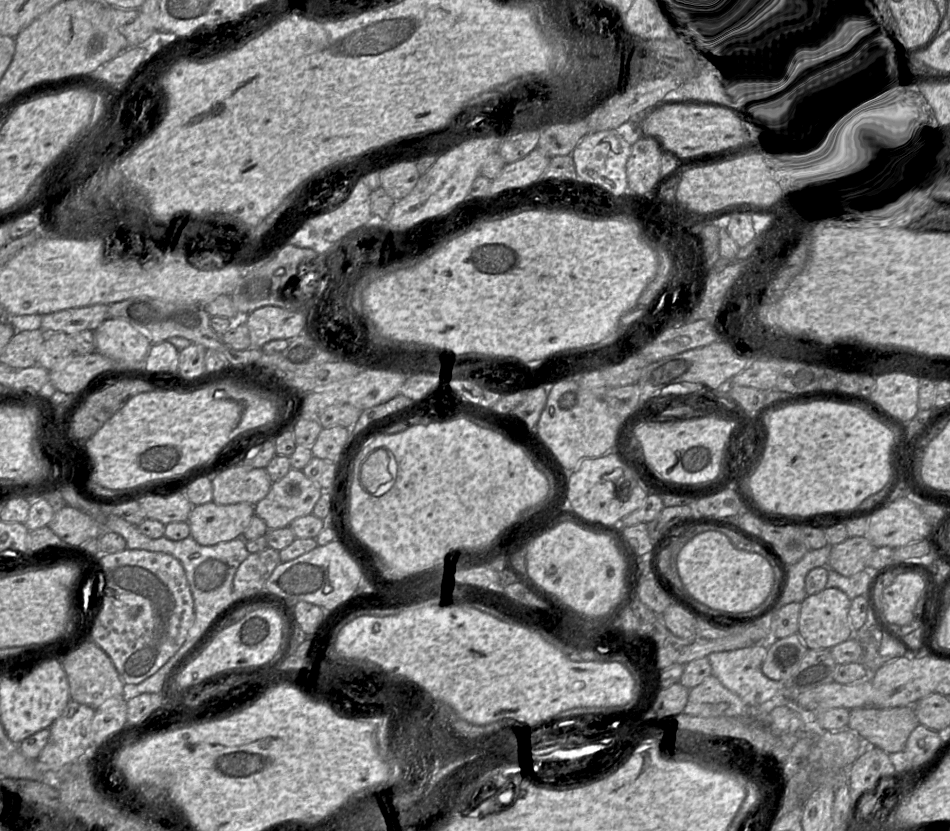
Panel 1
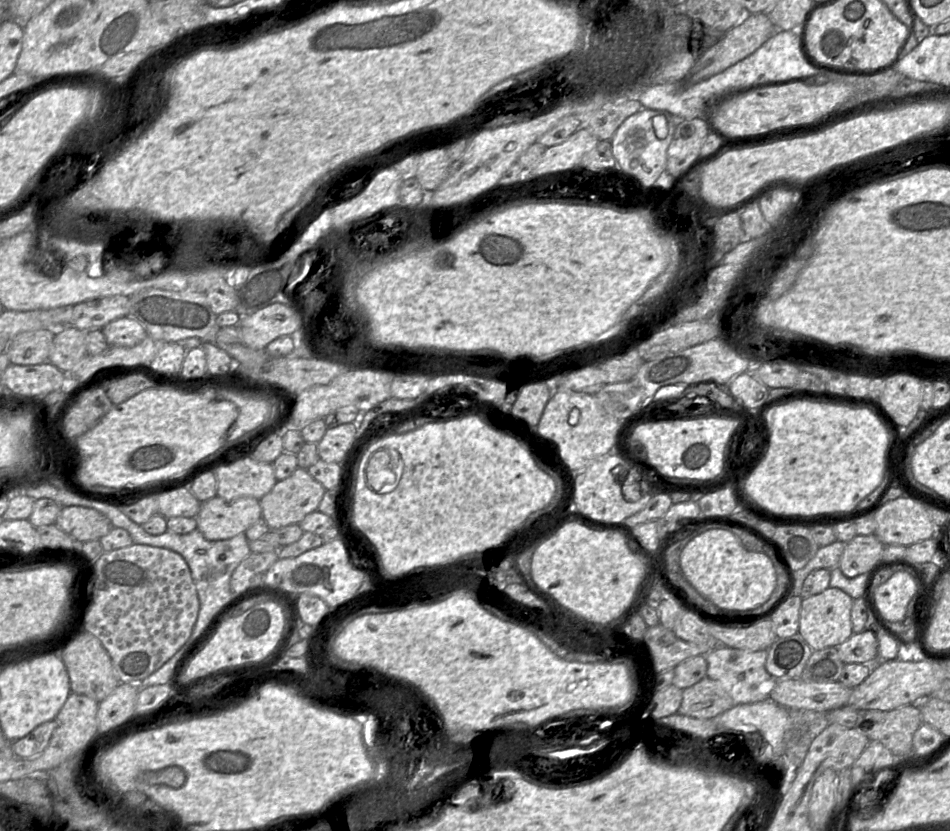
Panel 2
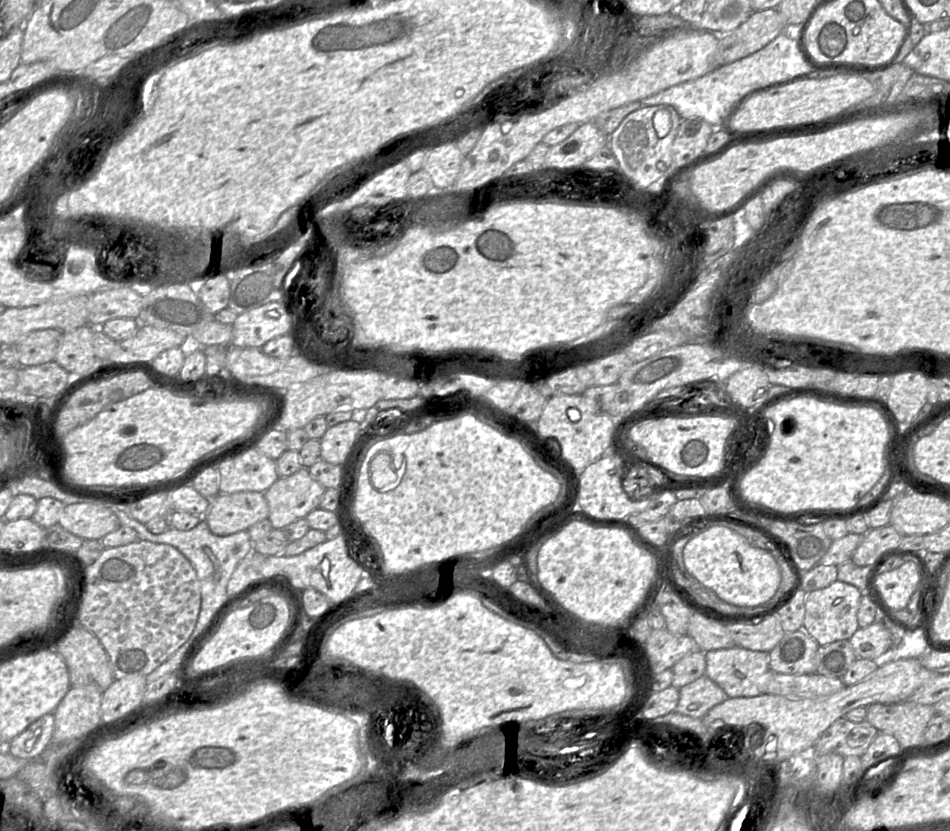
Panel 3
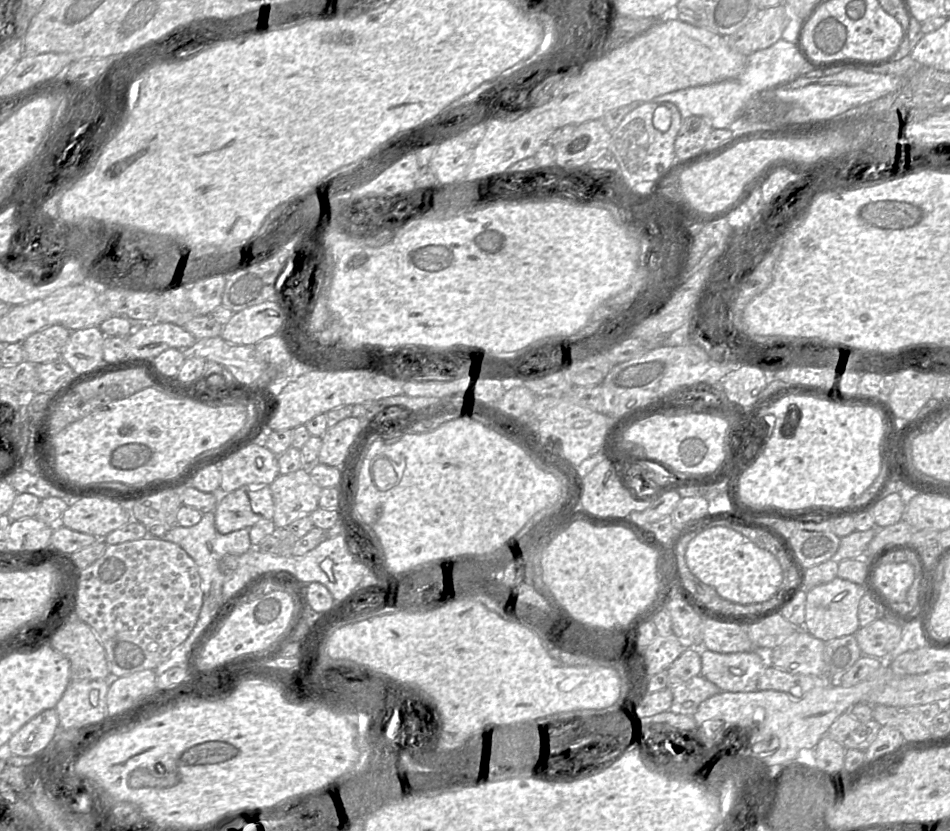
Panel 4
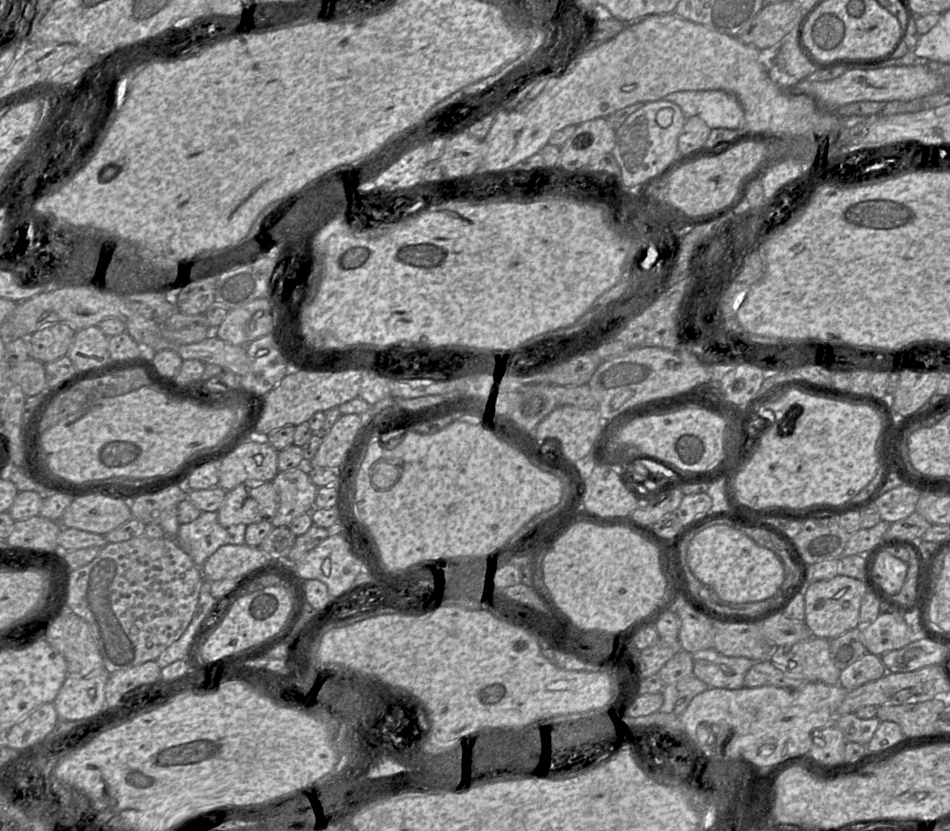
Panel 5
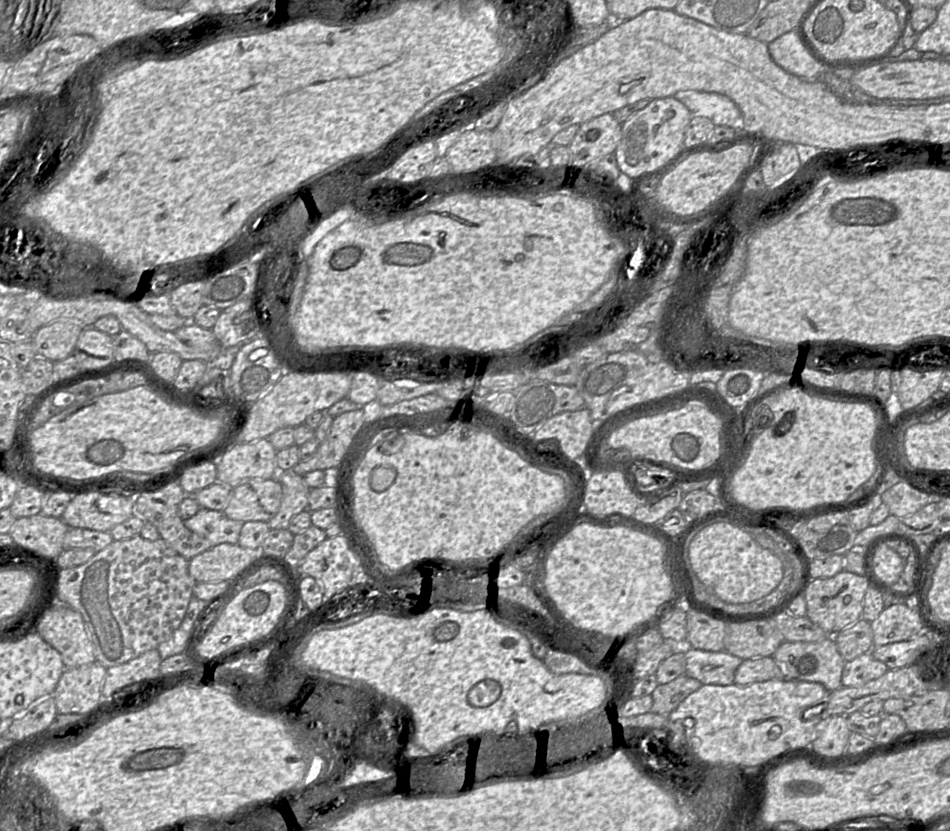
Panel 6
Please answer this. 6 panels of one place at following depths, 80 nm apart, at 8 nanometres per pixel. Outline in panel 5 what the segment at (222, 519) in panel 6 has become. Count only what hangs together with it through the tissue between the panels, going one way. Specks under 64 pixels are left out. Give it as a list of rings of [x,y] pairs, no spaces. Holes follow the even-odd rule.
[[[201,512],[194,521],[180,524],[176,542],[201,568],[219,547],[245,544],[246,526],[237,524],[223,527],[218,522],[217,512]]]

